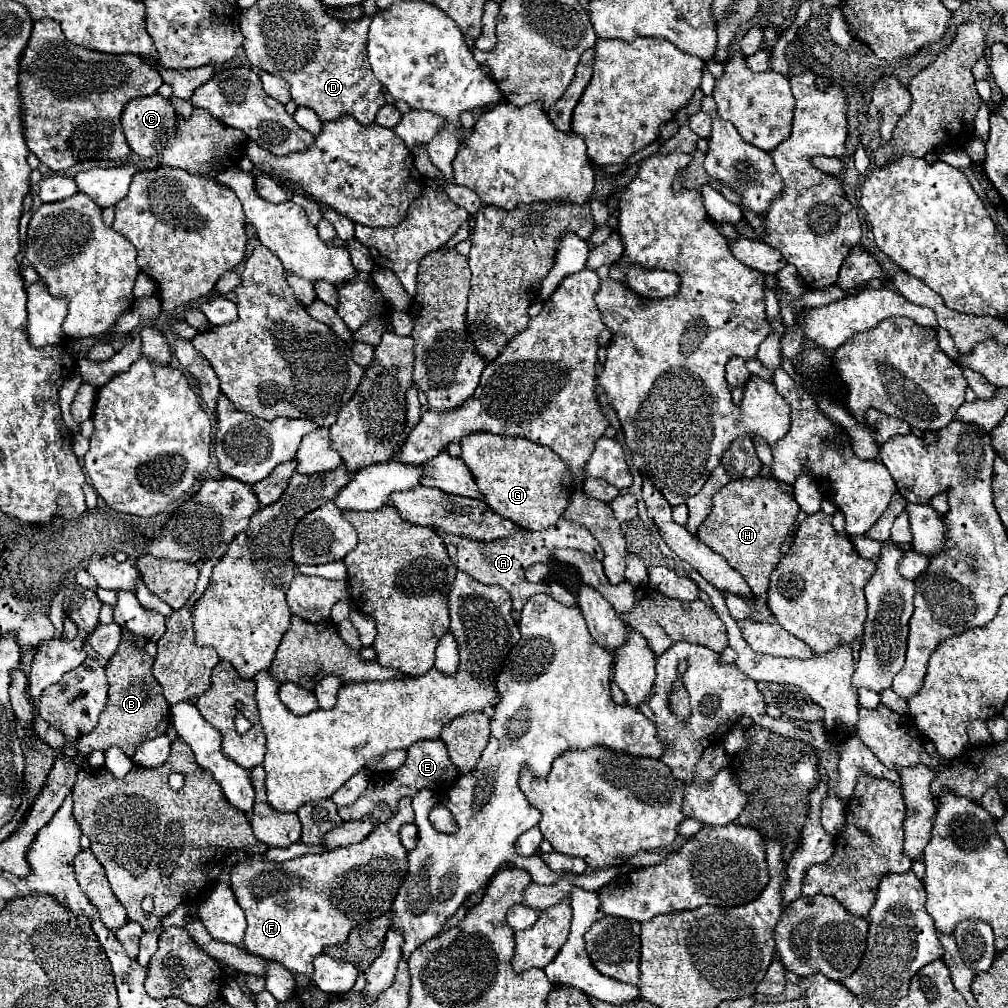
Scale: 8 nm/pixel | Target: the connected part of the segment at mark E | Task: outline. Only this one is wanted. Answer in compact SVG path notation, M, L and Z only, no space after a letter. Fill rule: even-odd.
M421 740L417 744L413 744L409 750L407 750L407 762L395 770L395 772L377 772L371 776L369 780L369 786L367 790L363 792L363 796L347 806L347 808L339 808L339 816L343 820L363 820L363 818L375 818L377 822L385 822L391 818L391 814L397 812L397 802L403 798L403 796L409 796L413 798L417 792L421 790L431 790L439 800L445 800L449 788L457 782L457 778L461 776L457 772L457 766L449 760L449 754L447 754L447 748L441 740ZM377 802L387 802L389 808L391 808L391 814L389 812L379 812L377 810Z

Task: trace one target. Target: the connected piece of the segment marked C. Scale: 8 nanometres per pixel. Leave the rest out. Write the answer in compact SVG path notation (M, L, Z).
M153 94L149 98L135 98L135 100L131 100L125 106L123 116L121 116L121 126L123 126L123 132L125 132L127 144L131 146L131 150L135 154L139 154L143 158L153 158L157 154L155 146L151 146L151 144L155 140L167 140L173 134L173 128L175 128L177 122L179 122L177 112L169 104L169 100L159 96L159 94Z

